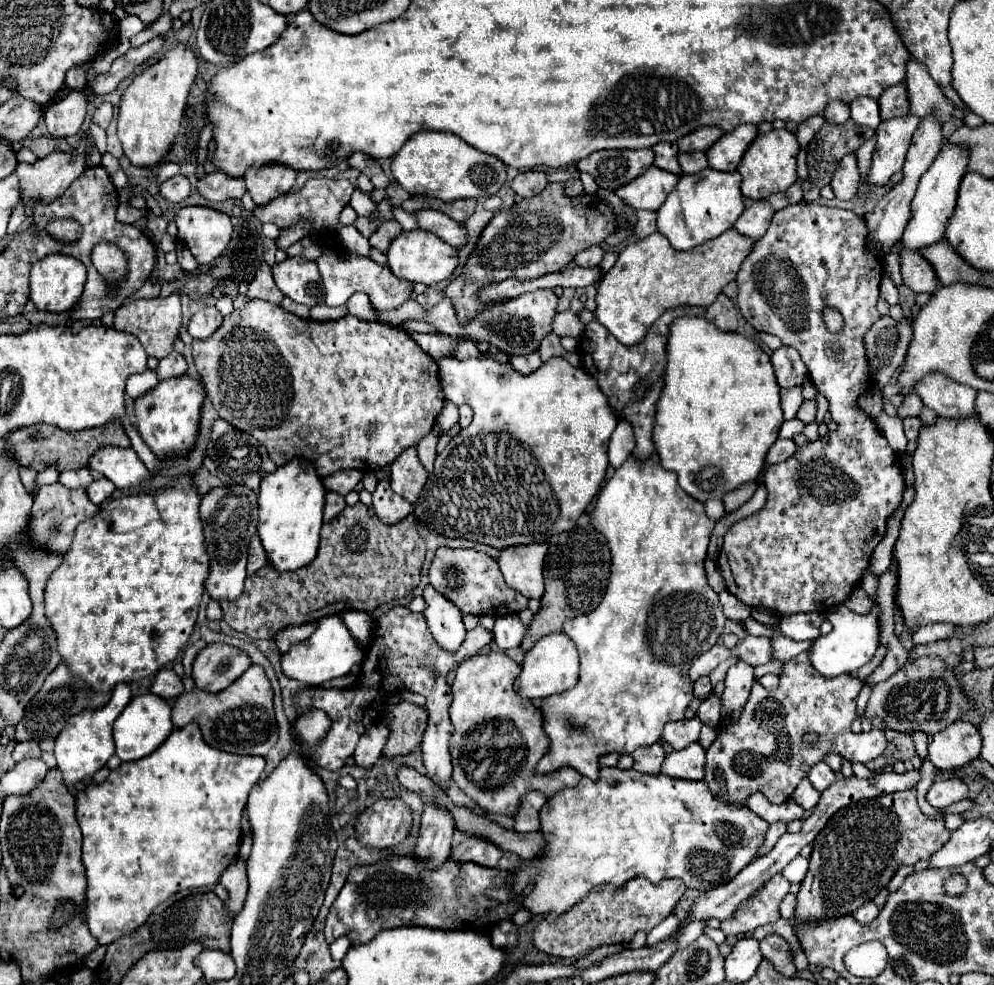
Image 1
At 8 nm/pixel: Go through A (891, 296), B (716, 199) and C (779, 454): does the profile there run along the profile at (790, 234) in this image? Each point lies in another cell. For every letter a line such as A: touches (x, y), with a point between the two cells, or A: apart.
A: touches (879, 284)
B: apart
C: touches (783, 460)

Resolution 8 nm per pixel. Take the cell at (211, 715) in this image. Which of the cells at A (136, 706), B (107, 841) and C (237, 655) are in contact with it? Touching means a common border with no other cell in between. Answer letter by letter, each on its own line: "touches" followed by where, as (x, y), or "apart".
A: touches (171, 715)
B: touches (214, 745)
C: touches (227, 686)

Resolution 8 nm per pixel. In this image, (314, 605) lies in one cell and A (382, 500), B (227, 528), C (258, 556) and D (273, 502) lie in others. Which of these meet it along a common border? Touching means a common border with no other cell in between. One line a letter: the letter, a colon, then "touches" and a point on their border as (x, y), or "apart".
A: touches (387, 522)
B: touches (240, 595)
C: touches (258, 569)
D: touches (301, 566)

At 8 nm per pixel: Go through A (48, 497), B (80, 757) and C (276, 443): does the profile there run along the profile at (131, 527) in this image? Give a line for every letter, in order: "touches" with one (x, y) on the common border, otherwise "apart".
A: touches (77, 526)
B: touches (122, 682)
C: apart

